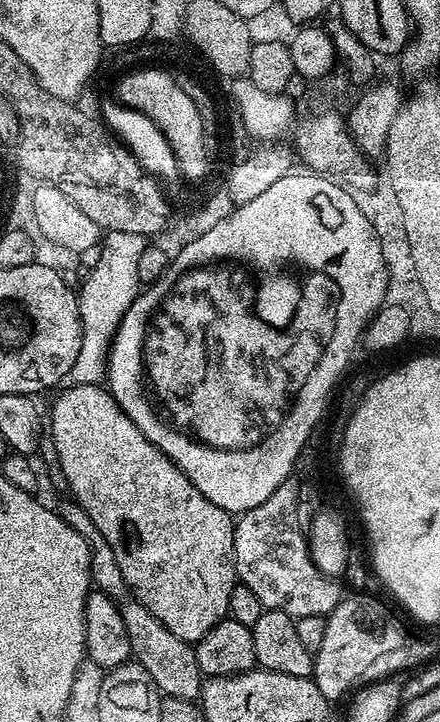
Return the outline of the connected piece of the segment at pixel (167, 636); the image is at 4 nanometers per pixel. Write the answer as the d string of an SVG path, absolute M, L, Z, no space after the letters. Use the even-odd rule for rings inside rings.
M65 498L58 505L60 517L78 532L86 542L90 550L90 570L92 571L92 583L99 591L107 594L115 604L120 606L122 622L126 622L126 634L130 634L130 646L135 663L140 664L150 674L150 678L156 683L156 689L164 696L173 696L183 700L195 701L203 687L204 677L200 673L195 647L187 644L182 638L174 638L170 630L142 602L137 600L128 591L126 578L122 578L122 570L118 570L118 558L114 558L114 550L110 550L110 542L98 534L98 526L90 522L90 514L82 510L82 506L70 498Z

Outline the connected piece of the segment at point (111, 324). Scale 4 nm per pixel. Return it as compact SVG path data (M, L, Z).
M110 231L103 235L103 238L101 239L98 251L100 250L100 254L92 268L92 270L89 272L86 280L83 282L81 288L78 288L77 293L77 300L79 302L79 320L82 322L82 345L81 349L78 350L78 357L74 360L74 366L71 367L71 370L69 370L65 376L65 381L69 385L74 384L100 384L107 375L107 358L108 353L111 351L111 345L112 345L112 339L116 335L116 330L118 325L121 322L121 318L124 317L124 314L126 310L129 309L129 306L133 303L133 301L136 300L137 296L140 292L140 283L138 278L138 260L141 258L142 250L147 248L148 242L147 239L142 235L136 235L136 234L129 234L129 233L123 233L122 231Z

